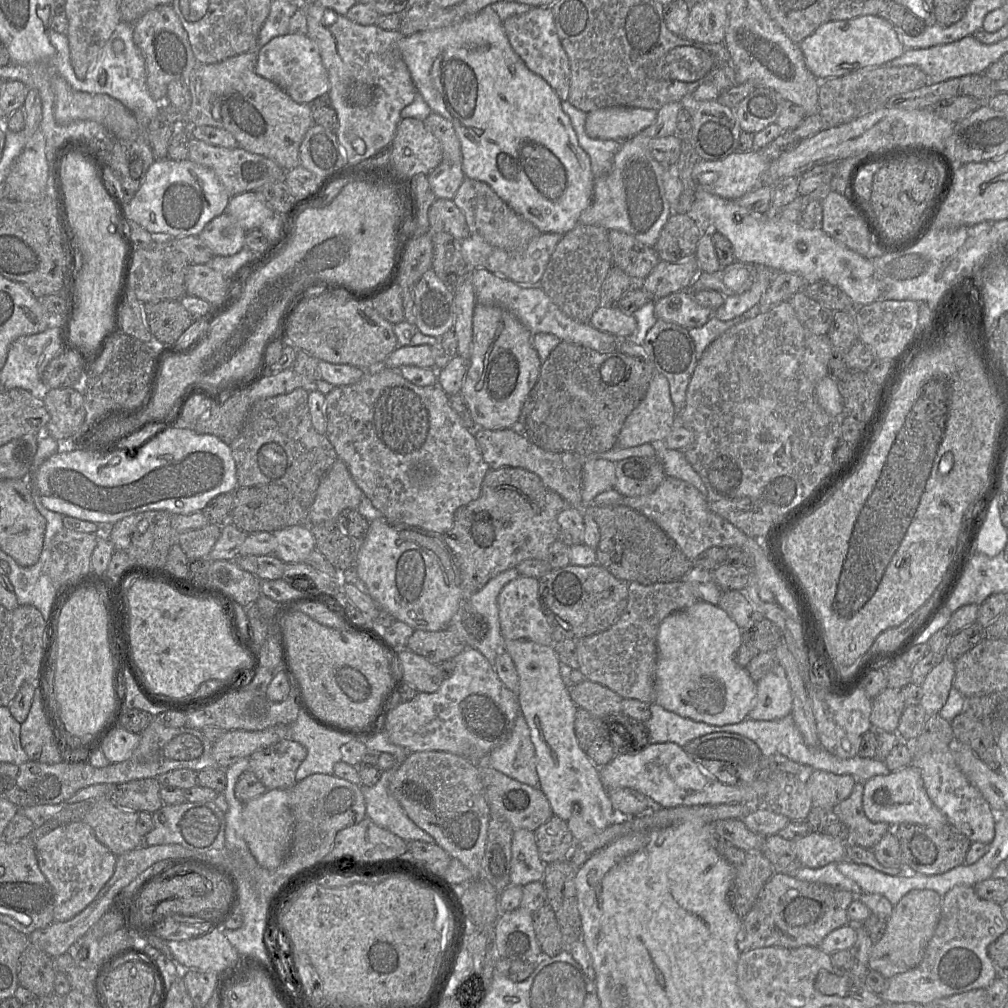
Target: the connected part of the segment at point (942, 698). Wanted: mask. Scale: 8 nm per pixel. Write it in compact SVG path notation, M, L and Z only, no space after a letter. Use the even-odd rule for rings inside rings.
M943 657L925 677L921 687L923 695L921 707L927 716L939 713L947 701L949 692L953 687L955 675L955 661Z

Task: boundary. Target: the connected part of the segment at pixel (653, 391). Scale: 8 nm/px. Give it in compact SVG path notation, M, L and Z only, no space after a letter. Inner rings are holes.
M655 372L644 398L626 418L616 445L627 448L644 443L662 443L675 426L676 419L668 379Z

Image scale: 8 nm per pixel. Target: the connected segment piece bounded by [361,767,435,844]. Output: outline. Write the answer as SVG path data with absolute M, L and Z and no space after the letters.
M398 768L382 771L380 780L373 787L361 786L366 817L406 842L435 844L433 837L410 820L400 803L390 794L390 783Z

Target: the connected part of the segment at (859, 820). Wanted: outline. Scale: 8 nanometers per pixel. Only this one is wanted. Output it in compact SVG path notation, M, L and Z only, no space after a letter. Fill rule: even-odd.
M857 781L850 796L836 805L831 815L848 828L851 843L872 849L892 827L868 819L862 806L863 790L864 782Z

